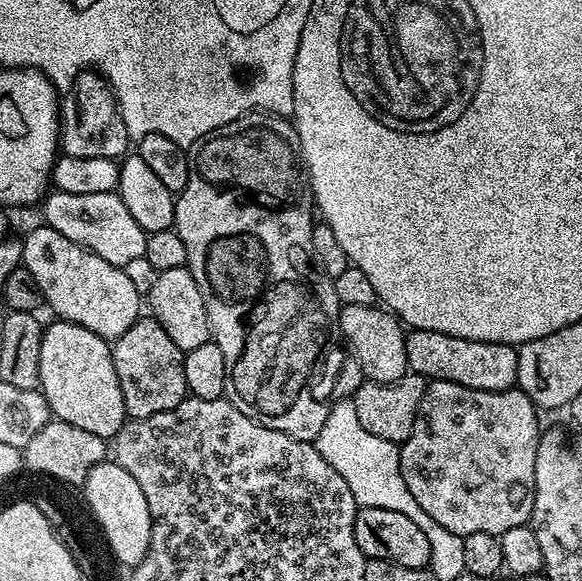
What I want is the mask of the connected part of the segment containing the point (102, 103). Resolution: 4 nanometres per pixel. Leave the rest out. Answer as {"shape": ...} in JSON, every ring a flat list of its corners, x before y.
{"shape":[[84,70,66,90,59,105,59,147,62,154,73,158,119,159,128,152,129,144,128,128,120,115,111,85,96,70]]}

